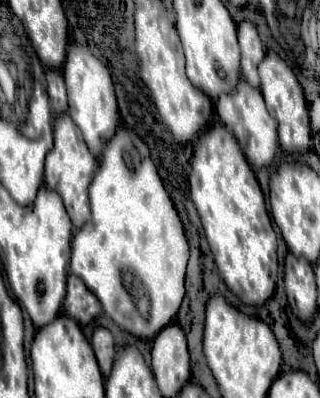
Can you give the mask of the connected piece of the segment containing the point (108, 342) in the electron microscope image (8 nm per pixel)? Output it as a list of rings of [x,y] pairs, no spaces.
[[[96,327],[92,335],[92,347],[96,353],[96,359],[100,363],[102,373],[108,377],[108,371],[112,369],[112,359],[114,359],[114,337],[108,329]]]

